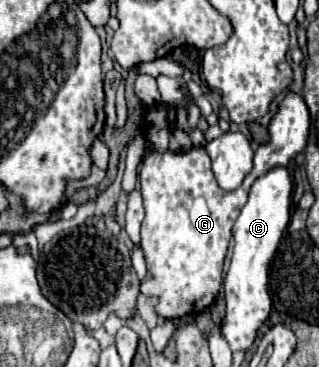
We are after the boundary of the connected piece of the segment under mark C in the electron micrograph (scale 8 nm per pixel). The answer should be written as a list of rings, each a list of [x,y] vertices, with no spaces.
[[[277,166],[269,170],[261,178],[257,178],[249,190],[249,200],[243,206],[235,226],[233,226],[233,258],[225,278],[225,302],[227,314],[223,320],[223,336],[227,338],[231,350],[247,350],[255,338],[259,328],[269,316],[271,298],[267,292],[269,282],[269,262],[279,246],[279,240],[289,224],[291,216],[291,190],[293,182],[287,168]]]

